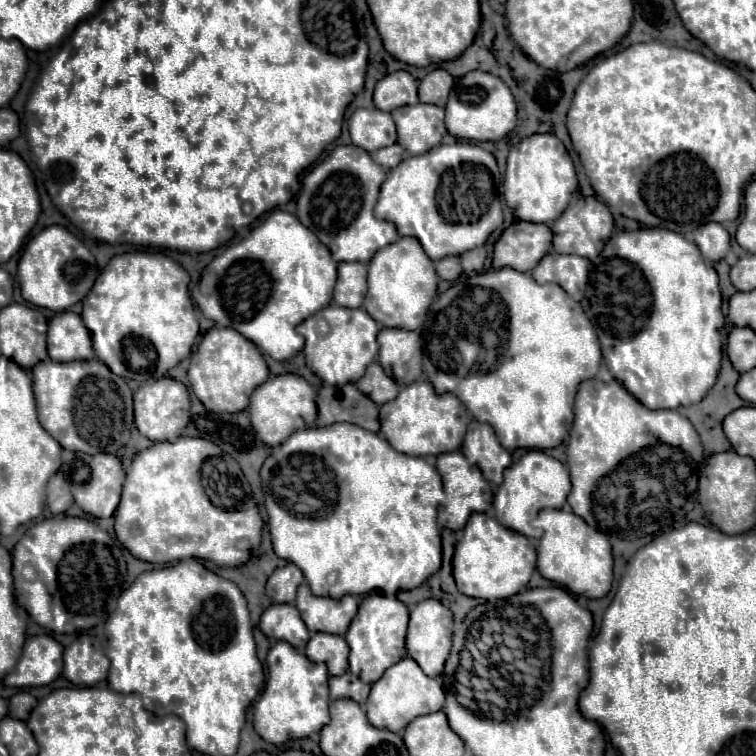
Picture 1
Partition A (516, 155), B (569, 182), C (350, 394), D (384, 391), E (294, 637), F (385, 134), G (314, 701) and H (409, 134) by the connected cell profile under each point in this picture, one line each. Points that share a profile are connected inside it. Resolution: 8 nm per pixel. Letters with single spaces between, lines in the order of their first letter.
A B
C
D
E
F
G
H

